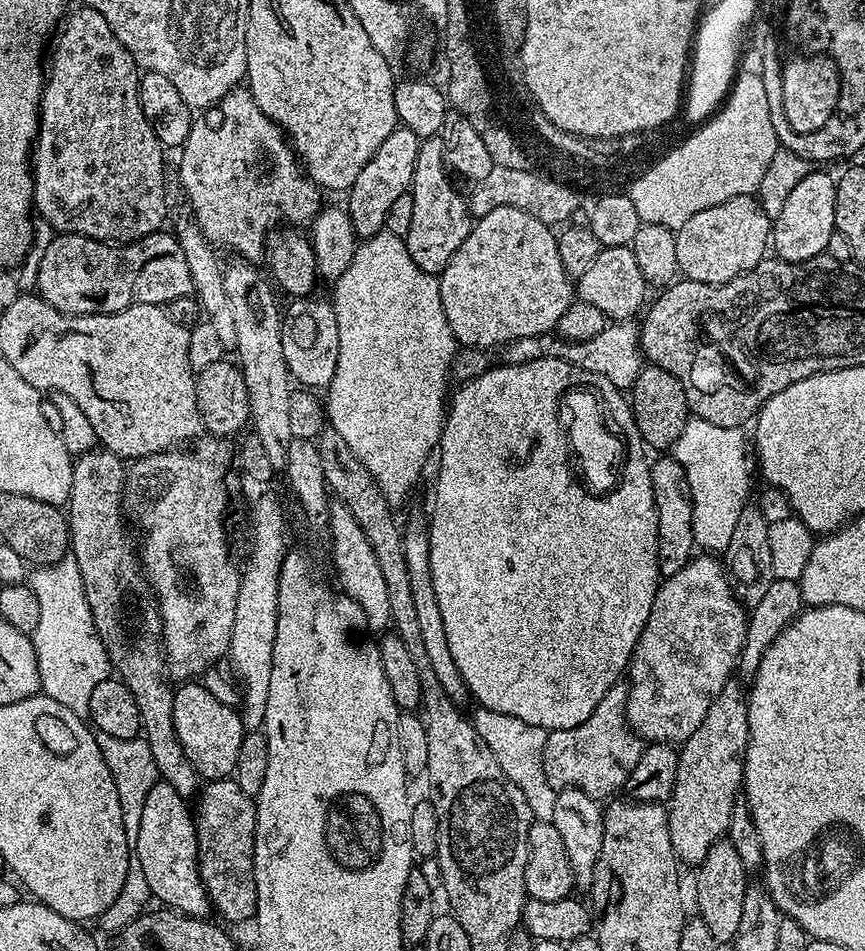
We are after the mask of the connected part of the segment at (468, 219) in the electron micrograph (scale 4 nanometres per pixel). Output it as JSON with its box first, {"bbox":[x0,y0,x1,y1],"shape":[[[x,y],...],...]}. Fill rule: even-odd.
{"bbox":[404,134,474,274],"shape":[[[439,134],[421,139],[410,189],[414,198],[414,219],[410,222],[407,236],[404,237],[410,250],[410,258],[414,258],[414,266],[418,266],[418,270],[433,274],[443,272],[450,258],[454,258],[454,250],[458,250],[458,246],[466,242],[472,229],[474,217],[468,209],[465,193],[460,193],[452,185],[451,179],[453,177],[446,163],[445,137]]]}

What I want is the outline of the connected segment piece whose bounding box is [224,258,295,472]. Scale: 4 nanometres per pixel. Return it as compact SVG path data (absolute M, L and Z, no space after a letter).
M235 259L234 263L225 267L224 281L235 320L236 360L250 398L250 424L254 426L252 432L264 447L269 467L273 471L282 472L289 456L290 442L295 439L290 423L289 394L292 391L292 379L282 349L281 309L278 310L271 283L255 268L251 261Z

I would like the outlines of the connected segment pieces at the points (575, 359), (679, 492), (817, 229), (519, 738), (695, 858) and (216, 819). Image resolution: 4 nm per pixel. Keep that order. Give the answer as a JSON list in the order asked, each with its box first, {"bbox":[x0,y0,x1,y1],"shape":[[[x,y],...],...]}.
[{"bbox":[506,320,642,390],"shape":[[[632,320],[609,323],[600,334],[586,341],[568,341],[556,334],[512,340],[507,344],[506,352],[508,352],[506,360],[509,364],[525,364],[534,362],[538,358],[557,356],[559,360],[570,362],[570,366],[578,370],[586,370],[590,374],[614,382],[614,386],[621,390],[631,389],[642,367],[640,329]]]},{"bbox":[650,454,694,577],"shape":[[[660,454],[651,461],[650,486],[654,486],[654,506],[658,514],[658,570],[661,577],[673,576],[694,559],[694,502],[690,494],[690,482],[686,482],[686,470],[675,455]]]},{"bbox":[771,171,836,264],"shape":[[[809,171],[786,198],[782,212],[772,220],[771,247],[775,255],[791,264],[801,264],[829,251],[828,243],[836,232],[836,180],[824,172]]]},{"bbox":[470,707,557,821],"shape":[[[477,707],[475,711],[476,713],[471,713],[470,716],[472,725],[476,727],[478,734],[482,734],[482,742],[490,746],[490,754],[498,758],[498,766],[502,766],[502,774],[506,774],[506,778],[510,778],[510,782],[514,782],[514,786],[522,790],[523,796],[526,797],[526,806],[530,806],[532,811],[533,821],[552,821],[557,789],[552,788],[550,782],[546,782],[546,770],[542,770],[542,750],[546,750],[546,738],[549,732],[542,726],[530,726],[530,722],[522,722],[522,718],[514,718],[511,714],[498,714],[498,710]]]},{"bbox":[668,682,748,866],"shape":[[[729,682],[710,702],[702,726],[679,745],[678,770],[668,809],[670,842],[681,865],[699,866],[710,846],[727,833],[744,782],[744,755],[748,749],[748,698],[745,689]]]},{"bbox":[194,778,258,925],"shape":[[[229,778],[227,780],[210,780],[207,781],[199,789],[198,797],[200,801],[194,804],[194,819],[196,822],[196,837],[198,838],[198,862],[200,863],[200,877],[204,883],[204,889],[208,892],[208,897],[212,903],[213,909],[218,913],[220,911],[219,919],[227,922],[229,925],[240,924],[243,920],[251,921],[256,915],[256,903],[258,902],[258,890],[256,889],[256,883],[254,882],[254,838],[256,837],[256,802],[255,799],[243,788],[242,785],[236,781],[236,778]]]}]

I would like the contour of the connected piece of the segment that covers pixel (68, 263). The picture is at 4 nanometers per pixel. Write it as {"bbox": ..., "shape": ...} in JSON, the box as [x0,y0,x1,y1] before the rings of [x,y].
{"bbox":[35,230,193,316],"shape":[[[161,230],[126,244],[114,244],[107,240],[86,238],[82,234],[56,234],[38,266],[35,291],[60,312],[84,316],[91,312],[117,312],[131,304],[159,304],[167,306],[174,298],[193,295],[190,266],[186,266],[186,254],[171,231]]]}

